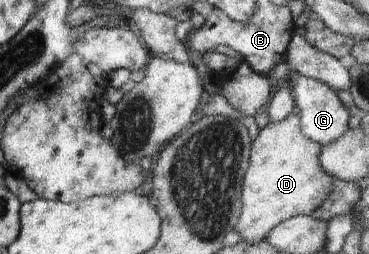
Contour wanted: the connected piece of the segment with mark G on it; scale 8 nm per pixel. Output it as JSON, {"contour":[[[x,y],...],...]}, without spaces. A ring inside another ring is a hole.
{"contour":[[[286,60],[288,68],[292,73],[291,90],[295,103],[295,111],[300,115],[300,125],[302,133],[311,141],[320,146],[330,145],[338,140],[349,129],[349,110],[340,101],[336,91],[328,87],[326,83],[313,78],[308,78],[295,73],[292,63]]]}

